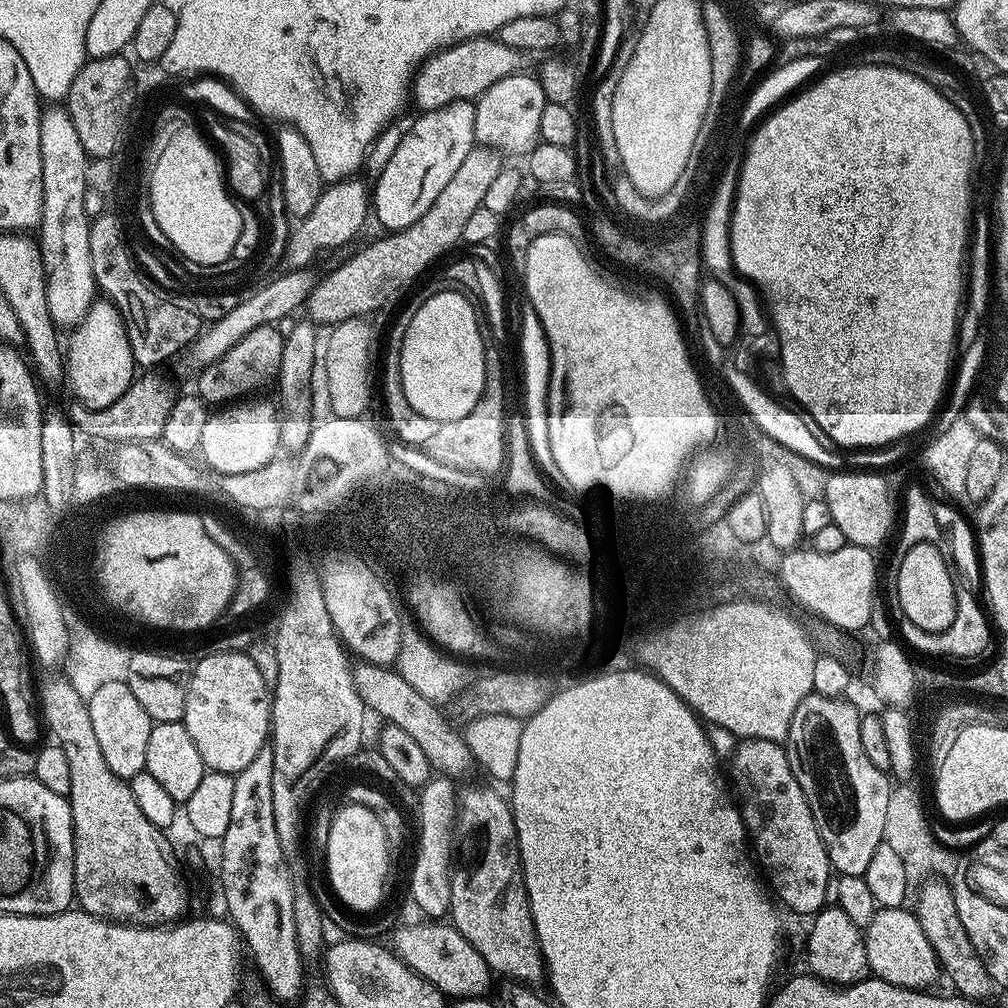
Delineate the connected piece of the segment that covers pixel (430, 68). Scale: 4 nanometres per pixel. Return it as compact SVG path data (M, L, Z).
M477 38L475 40L464 40L461 44L453 45L444 51L431 56L419 67L414 78L414 104L416 100L417 109L427 110L429 108L441 108L454 100L475 101L494 82L498 82L503 76L513 71L513 51L506 45L501 44L496 38Z

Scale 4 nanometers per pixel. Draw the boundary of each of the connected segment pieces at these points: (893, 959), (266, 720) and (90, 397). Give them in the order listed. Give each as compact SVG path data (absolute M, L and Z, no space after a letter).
M877 907L868 924L863 925L864 945L868 971L875 979L885 980L899 988L927 989L936 975L941 975L940 963L936 961L934 950L922 934L915 911L903 908Z
M213 650L209 656L201 658L192 668L192 677L188 680L188 697L184 711L183 724L190 730L190 738L194 738L194 746L198 746L198 754L202 754L205 769L213 772L240 772L250 762L254 762L254 754L266 747L272 724L272 696L270 684L264 681L260 668L248 657L247 651L222 652Z
M108 298L91 303L88 312L71 329L72 337L66 340L66 384L72 387L77 401L87 408L110 406L132 384L138 372L136 359L132 357L132 345L120 311Z

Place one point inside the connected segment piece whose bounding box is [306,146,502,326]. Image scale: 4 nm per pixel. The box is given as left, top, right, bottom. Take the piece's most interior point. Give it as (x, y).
(364, 283)

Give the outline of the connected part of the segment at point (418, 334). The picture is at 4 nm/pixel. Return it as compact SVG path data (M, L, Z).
M462 293L434 294L422 302L418 314L407 327L406 354L402 357L402 386L407 388L406 399L425 418L437 419L441 424L465 418L475 408L484 393L484 356L482 336L475 321L475 310Z

